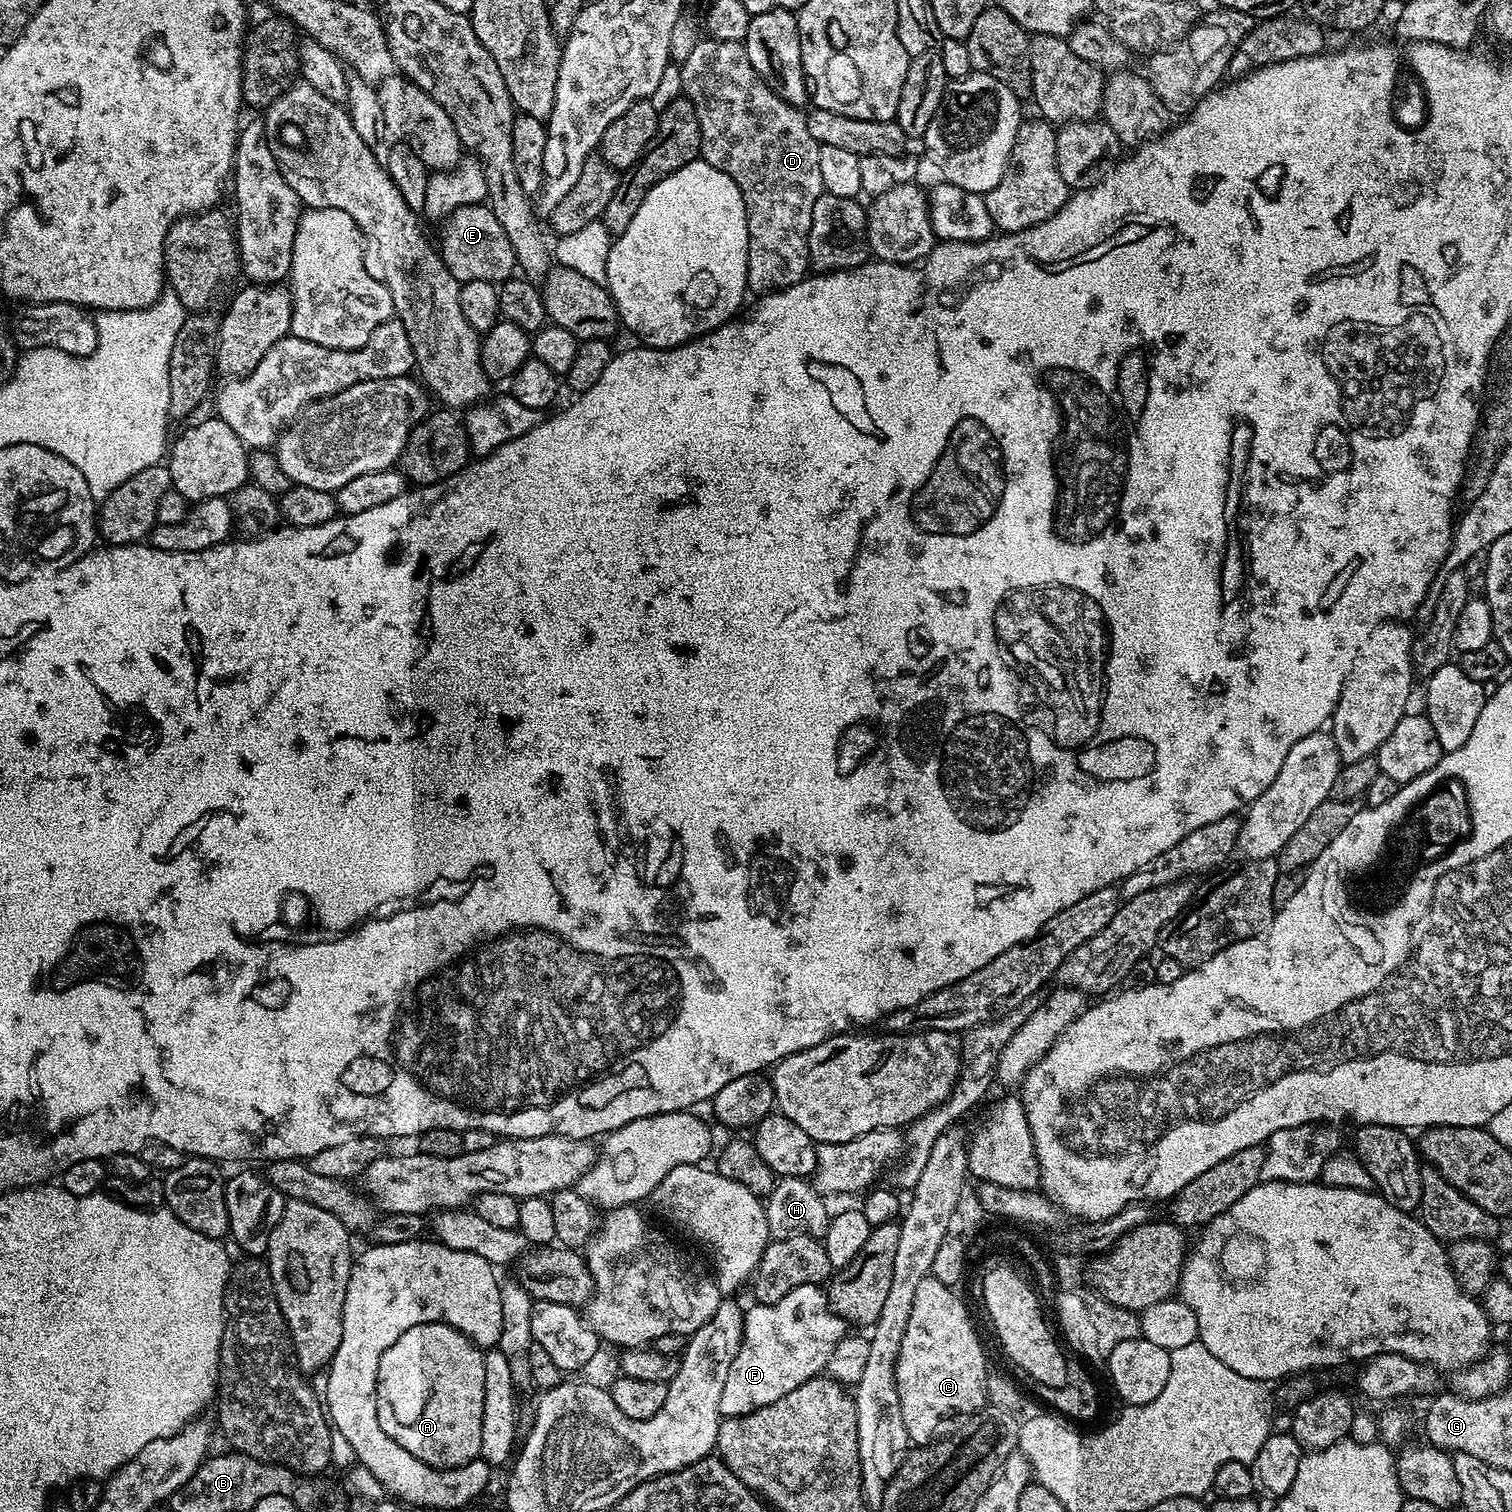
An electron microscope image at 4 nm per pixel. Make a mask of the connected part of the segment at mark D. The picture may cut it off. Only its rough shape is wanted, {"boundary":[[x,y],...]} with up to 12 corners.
{"boundary":[[741,42],[680,68],[748,211],[748,292],[809,275],[820,143]]}

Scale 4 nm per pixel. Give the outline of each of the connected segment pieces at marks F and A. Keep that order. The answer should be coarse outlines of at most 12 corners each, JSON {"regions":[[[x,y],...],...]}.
{"regions":[[[818,1284],[744,1312],[724,1418],[827,1369],[846,1335]],[[444,1323],[383,1352],[382,1430],[432,1468],[480,1454],[484,1355]]]}

